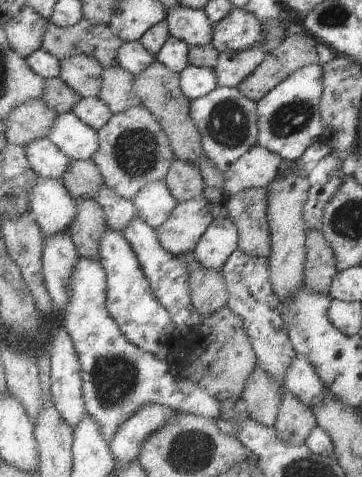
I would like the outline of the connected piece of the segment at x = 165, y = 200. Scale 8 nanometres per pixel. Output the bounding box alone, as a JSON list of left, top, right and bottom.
[131,182,177,230]

